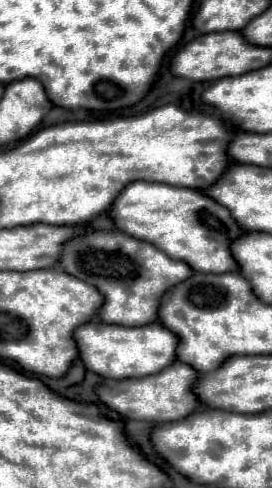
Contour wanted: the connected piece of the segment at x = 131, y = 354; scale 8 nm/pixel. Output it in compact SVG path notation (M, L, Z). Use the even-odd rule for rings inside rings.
M91 320L89 324L77 328L75 340L83 364L109 380L145 378L147 374L157 374L163 370L163 366L171 366L171 362L175 362L175 346L179 346L179 338L175 338L175 334L171 334L171 330L159 322L153 322L151 326L127 328Z

